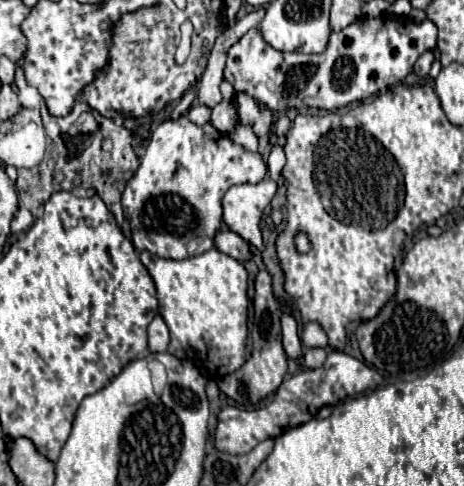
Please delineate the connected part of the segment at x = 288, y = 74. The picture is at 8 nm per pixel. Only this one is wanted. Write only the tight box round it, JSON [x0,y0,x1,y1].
[225,17,437,111]

